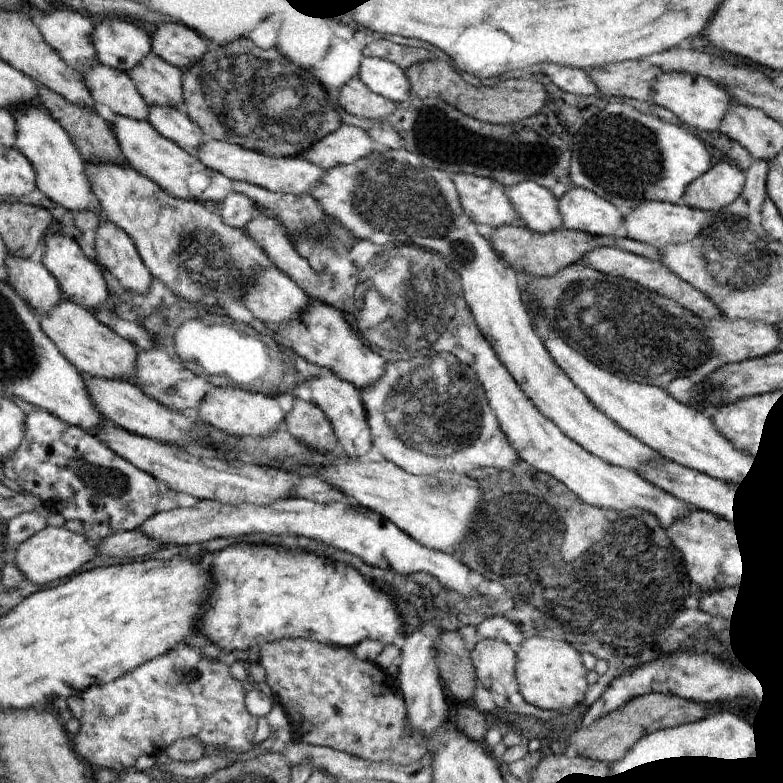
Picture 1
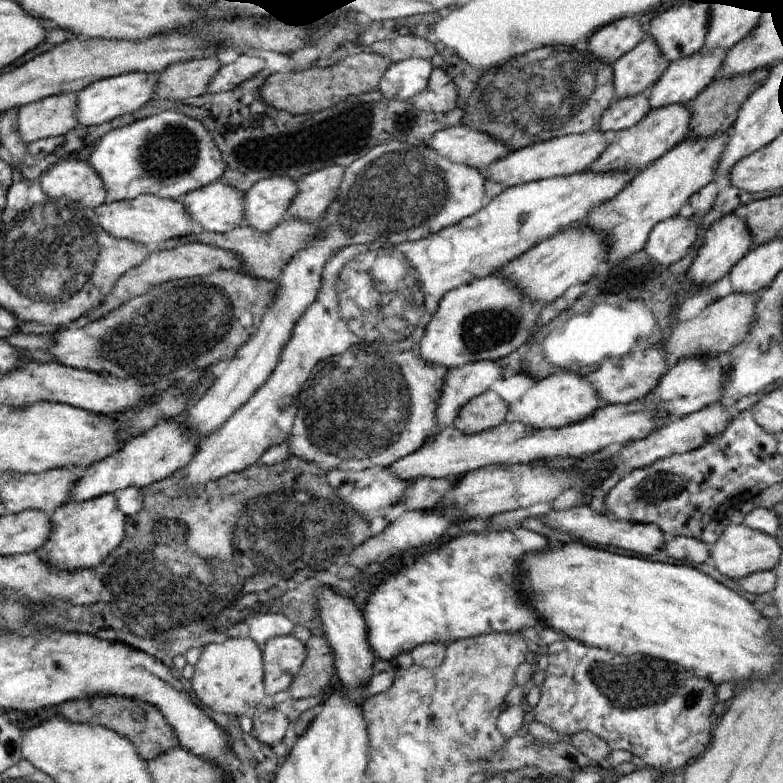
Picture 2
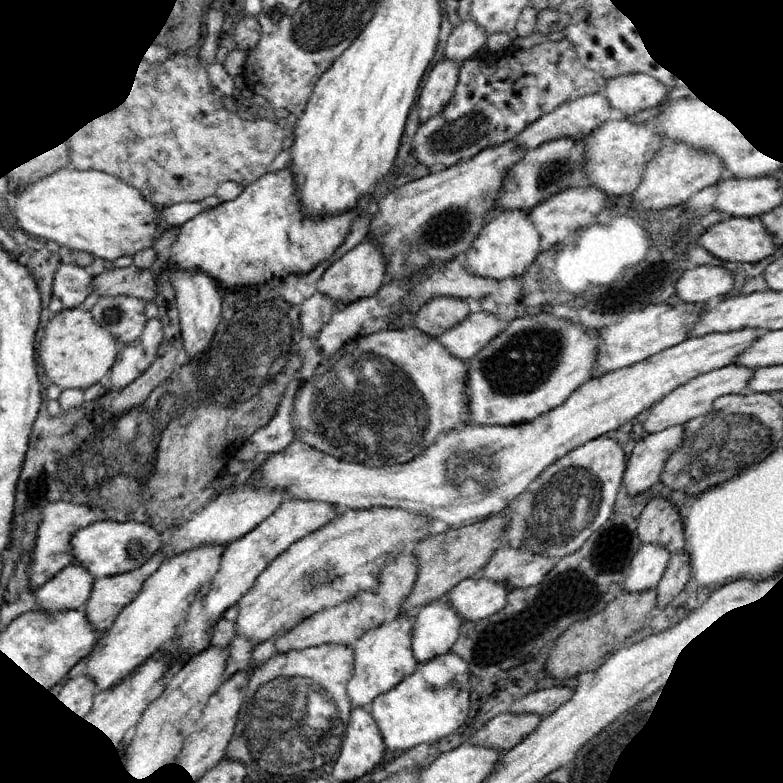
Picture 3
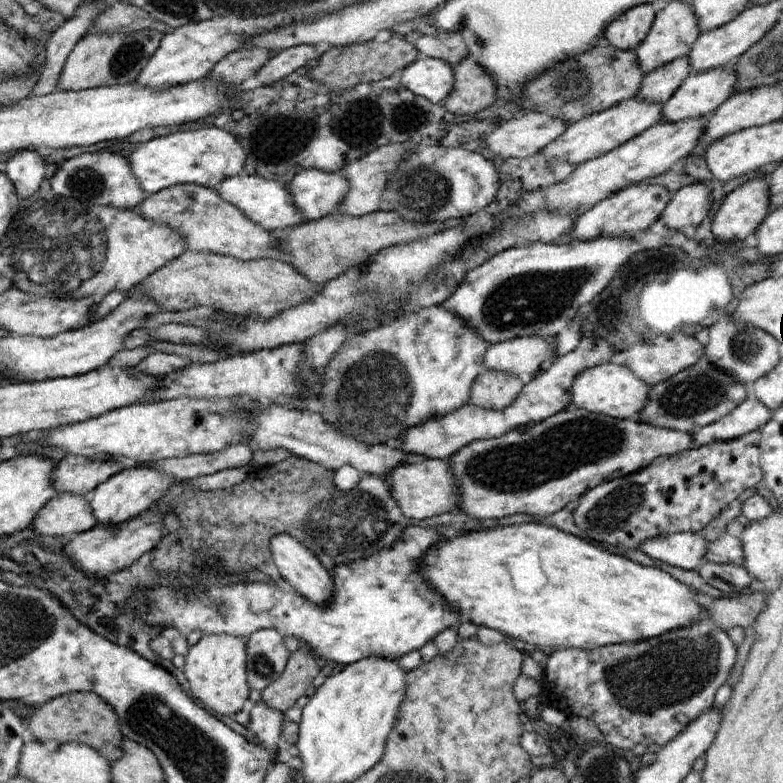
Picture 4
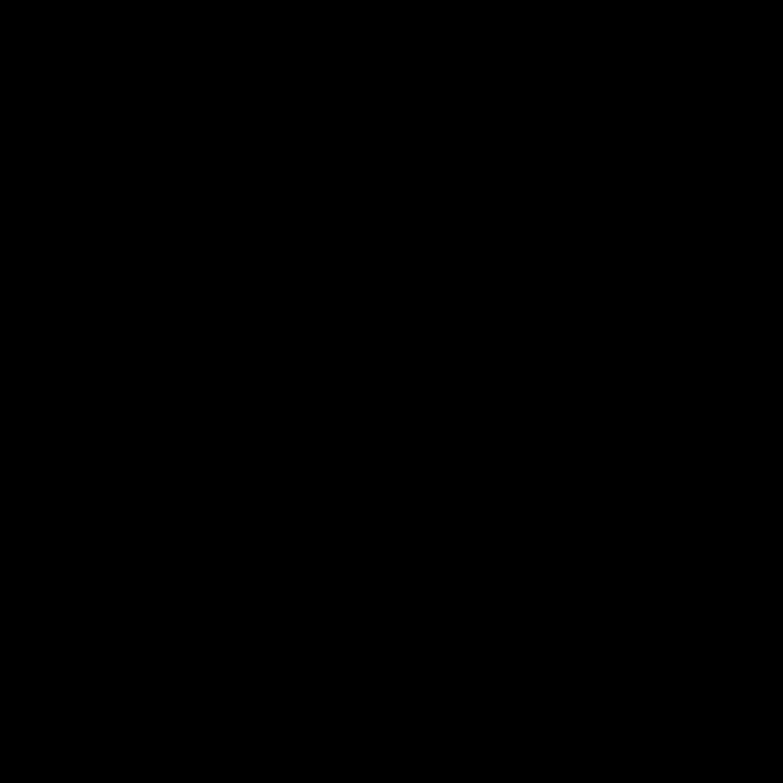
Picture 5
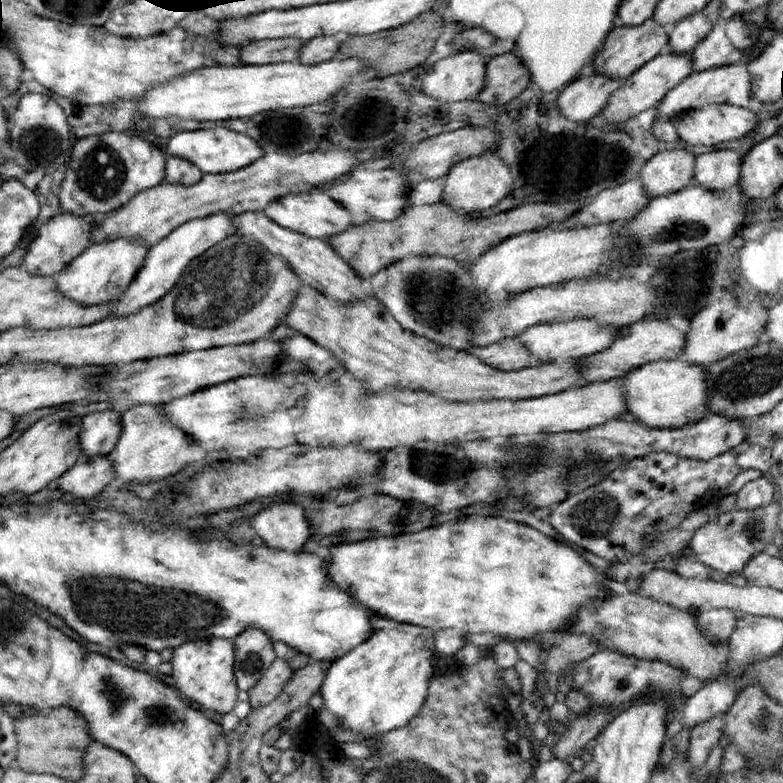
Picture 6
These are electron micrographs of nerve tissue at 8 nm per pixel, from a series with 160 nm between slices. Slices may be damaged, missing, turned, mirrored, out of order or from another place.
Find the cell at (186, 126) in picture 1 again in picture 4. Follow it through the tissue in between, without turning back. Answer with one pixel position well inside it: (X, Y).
(659, 85)

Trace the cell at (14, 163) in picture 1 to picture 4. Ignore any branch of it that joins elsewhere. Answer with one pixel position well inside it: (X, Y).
(735, 155)

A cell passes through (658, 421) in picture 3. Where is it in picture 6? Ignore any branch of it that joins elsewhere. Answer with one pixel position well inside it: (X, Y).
(640, 92)

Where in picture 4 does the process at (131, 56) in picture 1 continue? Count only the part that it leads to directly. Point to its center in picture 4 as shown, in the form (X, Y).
(716, 5)

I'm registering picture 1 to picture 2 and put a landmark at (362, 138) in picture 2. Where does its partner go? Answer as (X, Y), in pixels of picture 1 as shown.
(420, 138)

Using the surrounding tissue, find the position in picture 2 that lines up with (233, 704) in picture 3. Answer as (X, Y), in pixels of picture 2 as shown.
(35, 314)

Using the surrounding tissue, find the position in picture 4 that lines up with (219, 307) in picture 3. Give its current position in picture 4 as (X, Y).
(335, 581)

